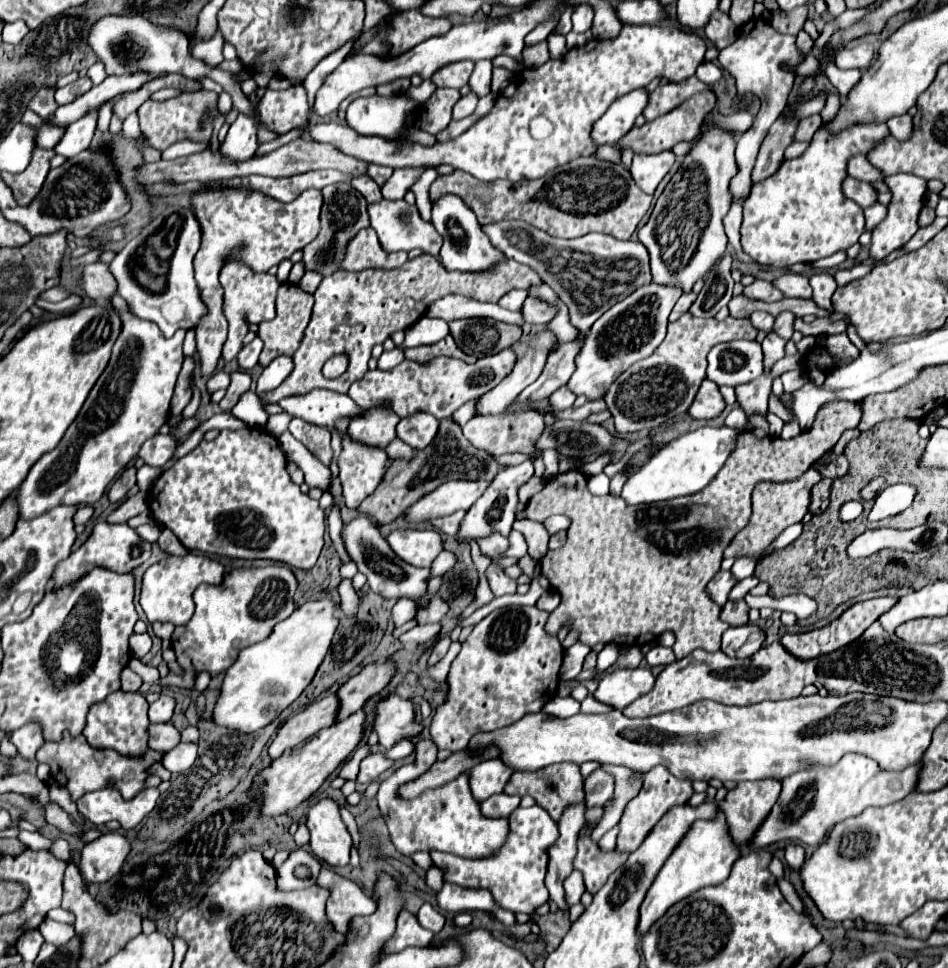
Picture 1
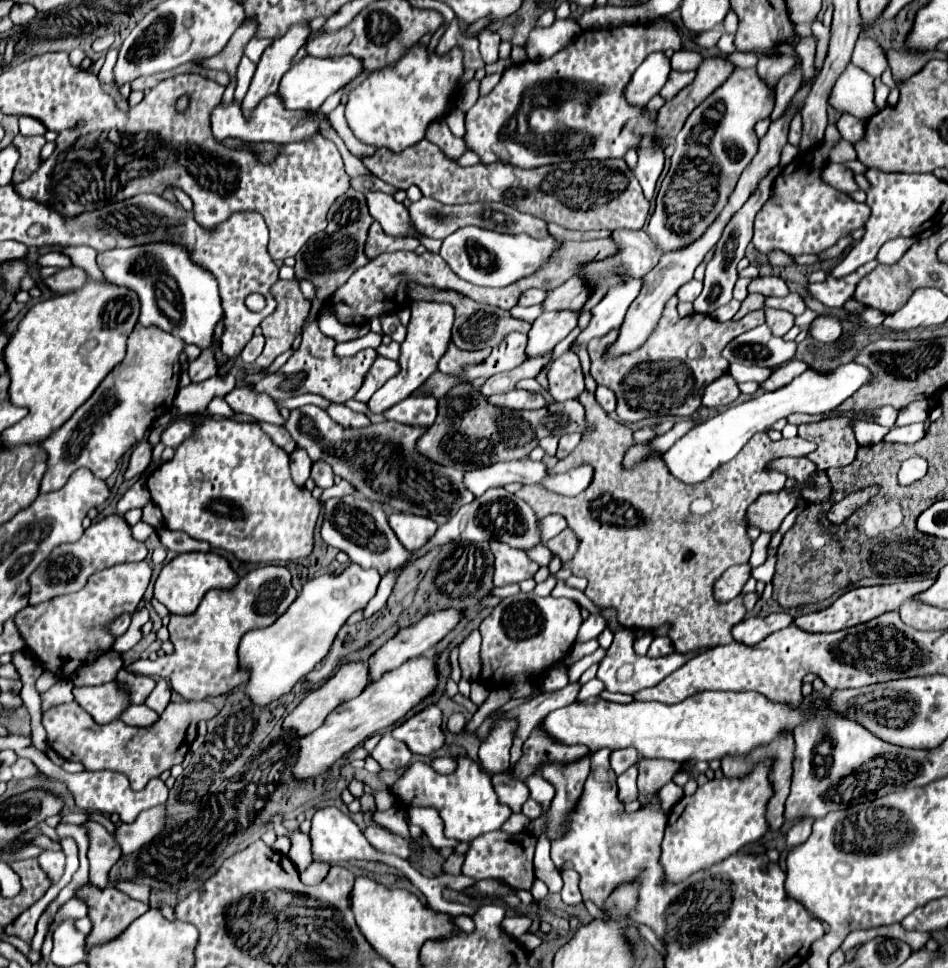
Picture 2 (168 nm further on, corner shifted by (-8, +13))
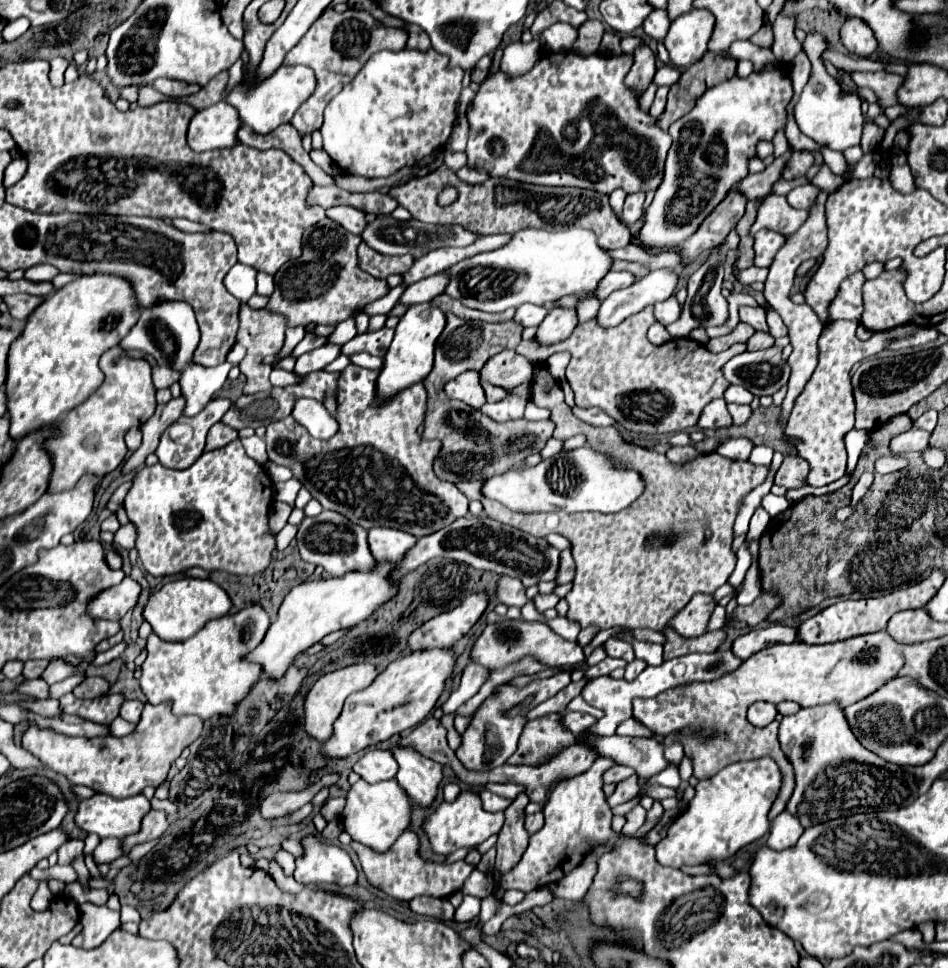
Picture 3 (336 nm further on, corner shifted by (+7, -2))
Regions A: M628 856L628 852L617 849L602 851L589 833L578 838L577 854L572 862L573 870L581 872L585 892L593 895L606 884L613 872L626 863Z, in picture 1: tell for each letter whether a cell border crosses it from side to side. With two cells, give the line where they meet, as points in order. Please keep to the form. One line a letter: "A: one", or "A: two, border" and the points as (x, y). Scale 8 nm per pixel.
A: one

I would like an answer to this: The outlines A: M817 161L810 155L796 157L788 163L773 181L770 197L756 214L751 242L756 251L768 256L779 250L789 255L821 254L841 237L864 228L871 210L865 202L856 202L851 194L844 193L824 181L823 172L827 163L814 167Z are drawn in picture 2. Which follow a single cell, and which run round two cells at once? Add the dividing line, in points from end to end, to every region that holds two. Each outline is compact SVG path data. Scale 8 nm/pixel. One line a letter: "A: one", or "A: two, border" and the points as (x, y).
A: one

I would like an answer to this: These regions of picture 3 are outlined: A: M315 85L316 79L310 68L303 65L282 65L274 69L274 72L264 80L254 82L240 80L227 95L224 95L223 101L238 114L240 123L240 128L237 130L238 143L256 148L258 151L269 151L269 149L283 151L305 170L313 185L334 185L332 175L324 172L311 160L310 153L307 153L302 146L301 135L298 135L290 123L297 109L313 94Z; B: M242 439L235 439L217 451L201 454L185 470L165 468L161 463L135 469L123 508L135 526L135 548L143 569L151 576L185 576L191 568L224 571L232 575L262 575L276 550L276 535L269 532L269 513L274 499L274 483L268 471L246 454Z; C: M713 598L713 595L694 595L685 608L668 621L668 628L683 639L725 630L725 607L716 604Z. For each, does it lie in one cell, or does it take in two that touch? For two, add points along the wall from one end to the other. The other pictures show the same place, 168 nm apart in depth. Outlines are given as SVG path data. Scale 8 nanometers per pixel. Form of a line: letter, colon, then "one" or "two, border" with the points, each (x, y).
A: two, border (289, 123), (281, 123), (267, 133), (257, 133), (250, 126), (240, 125)
B: one
C: two, border (717, 604), (712, 608), (705, 622), (706, 632)

